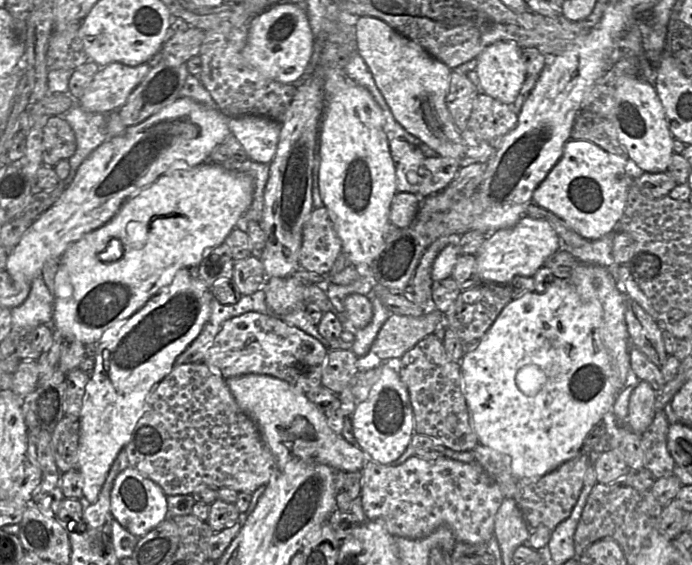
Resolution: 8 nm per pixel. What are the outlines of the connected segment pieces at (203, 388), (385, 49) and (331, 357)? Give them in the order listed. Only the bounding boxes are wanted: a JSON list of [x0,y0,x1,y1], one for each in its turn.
[[124,362,278,496],[353,18,466,167],[322,350,359,395]]

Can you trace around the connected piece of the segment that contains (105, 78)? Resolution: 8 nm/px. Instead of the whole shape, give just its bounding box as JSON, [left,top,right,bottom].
[76,62,150,114]

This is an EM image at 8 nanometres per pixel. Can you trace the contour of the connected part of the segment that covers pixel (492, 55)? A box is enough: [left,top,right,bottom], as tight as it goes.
[476,41,527,104]

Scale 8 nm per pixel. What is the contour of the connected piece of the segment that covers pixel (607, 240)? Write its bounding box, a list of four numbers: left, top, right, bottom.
[559,232,618,281]

